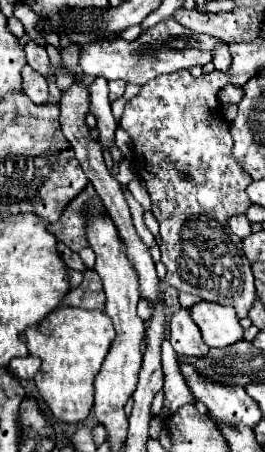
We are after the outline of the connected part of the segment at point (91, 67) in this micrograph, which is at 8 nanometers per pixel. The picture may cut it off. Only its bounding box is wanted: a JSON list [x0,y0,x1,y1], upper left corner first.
[81,18,225,84]

